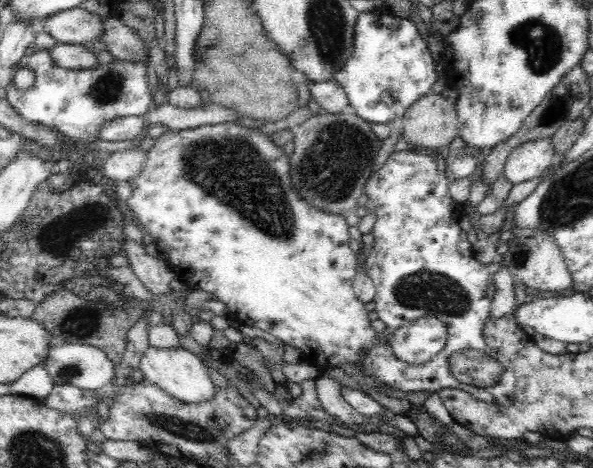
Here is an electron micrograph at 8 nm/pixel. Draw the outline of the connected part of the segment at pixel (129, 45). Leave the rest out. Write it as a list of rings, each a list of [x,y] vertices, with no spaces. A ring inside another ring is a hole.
[[[108,18],[99,40],[116,59],[140,61],[145,58],[145,49],[136,31],[126,27],[122,21]]]

